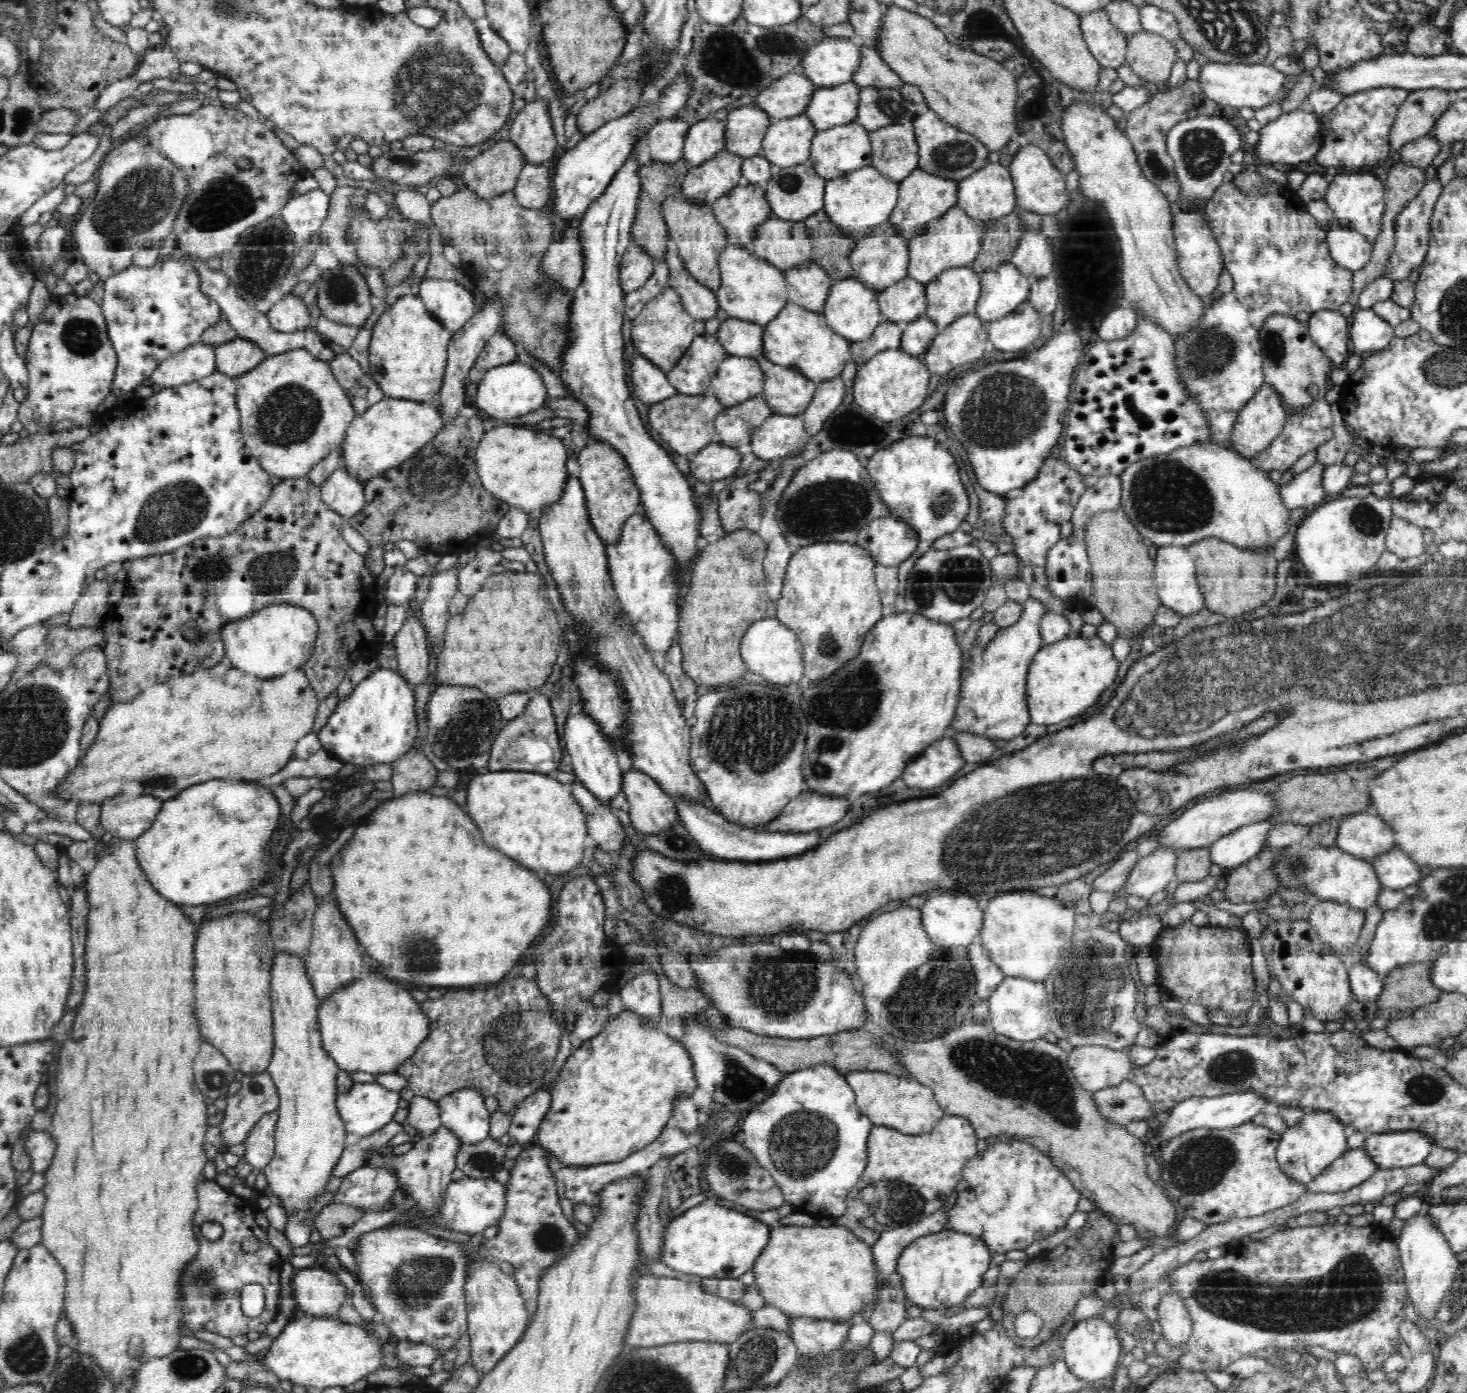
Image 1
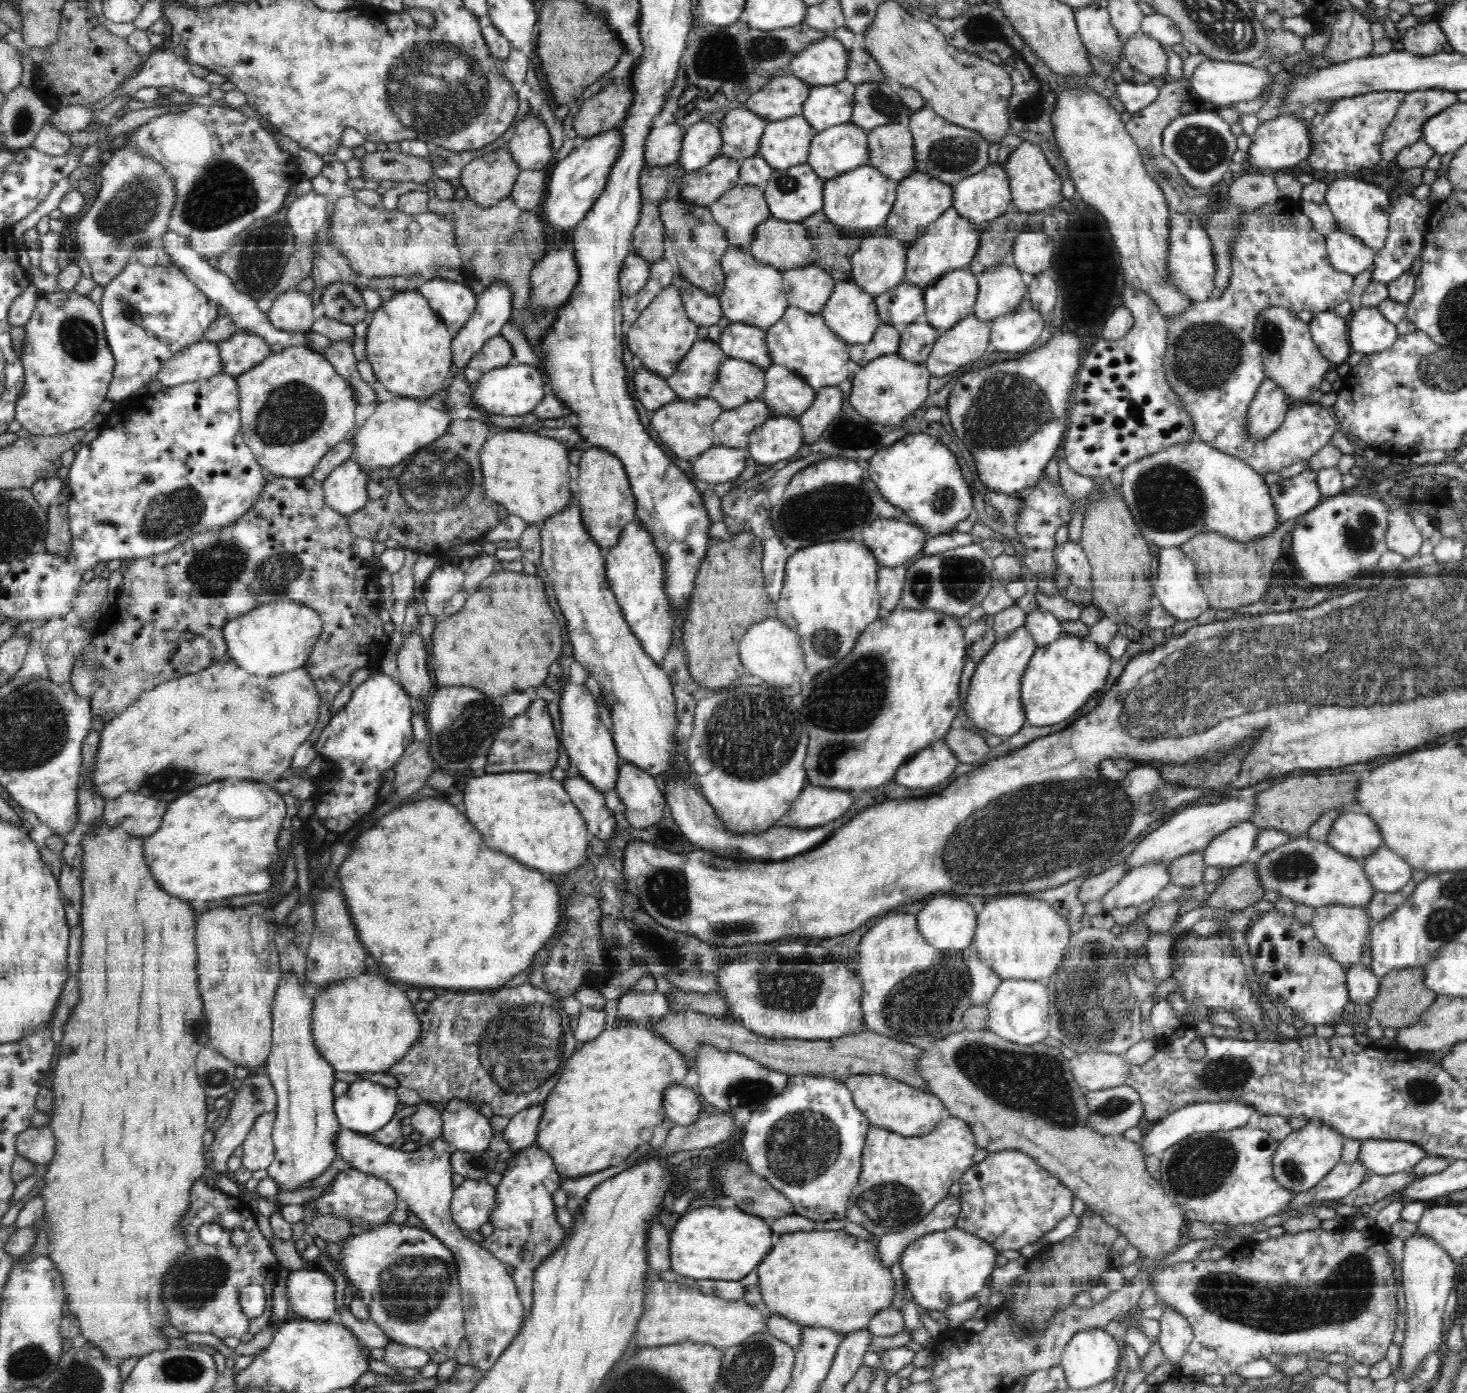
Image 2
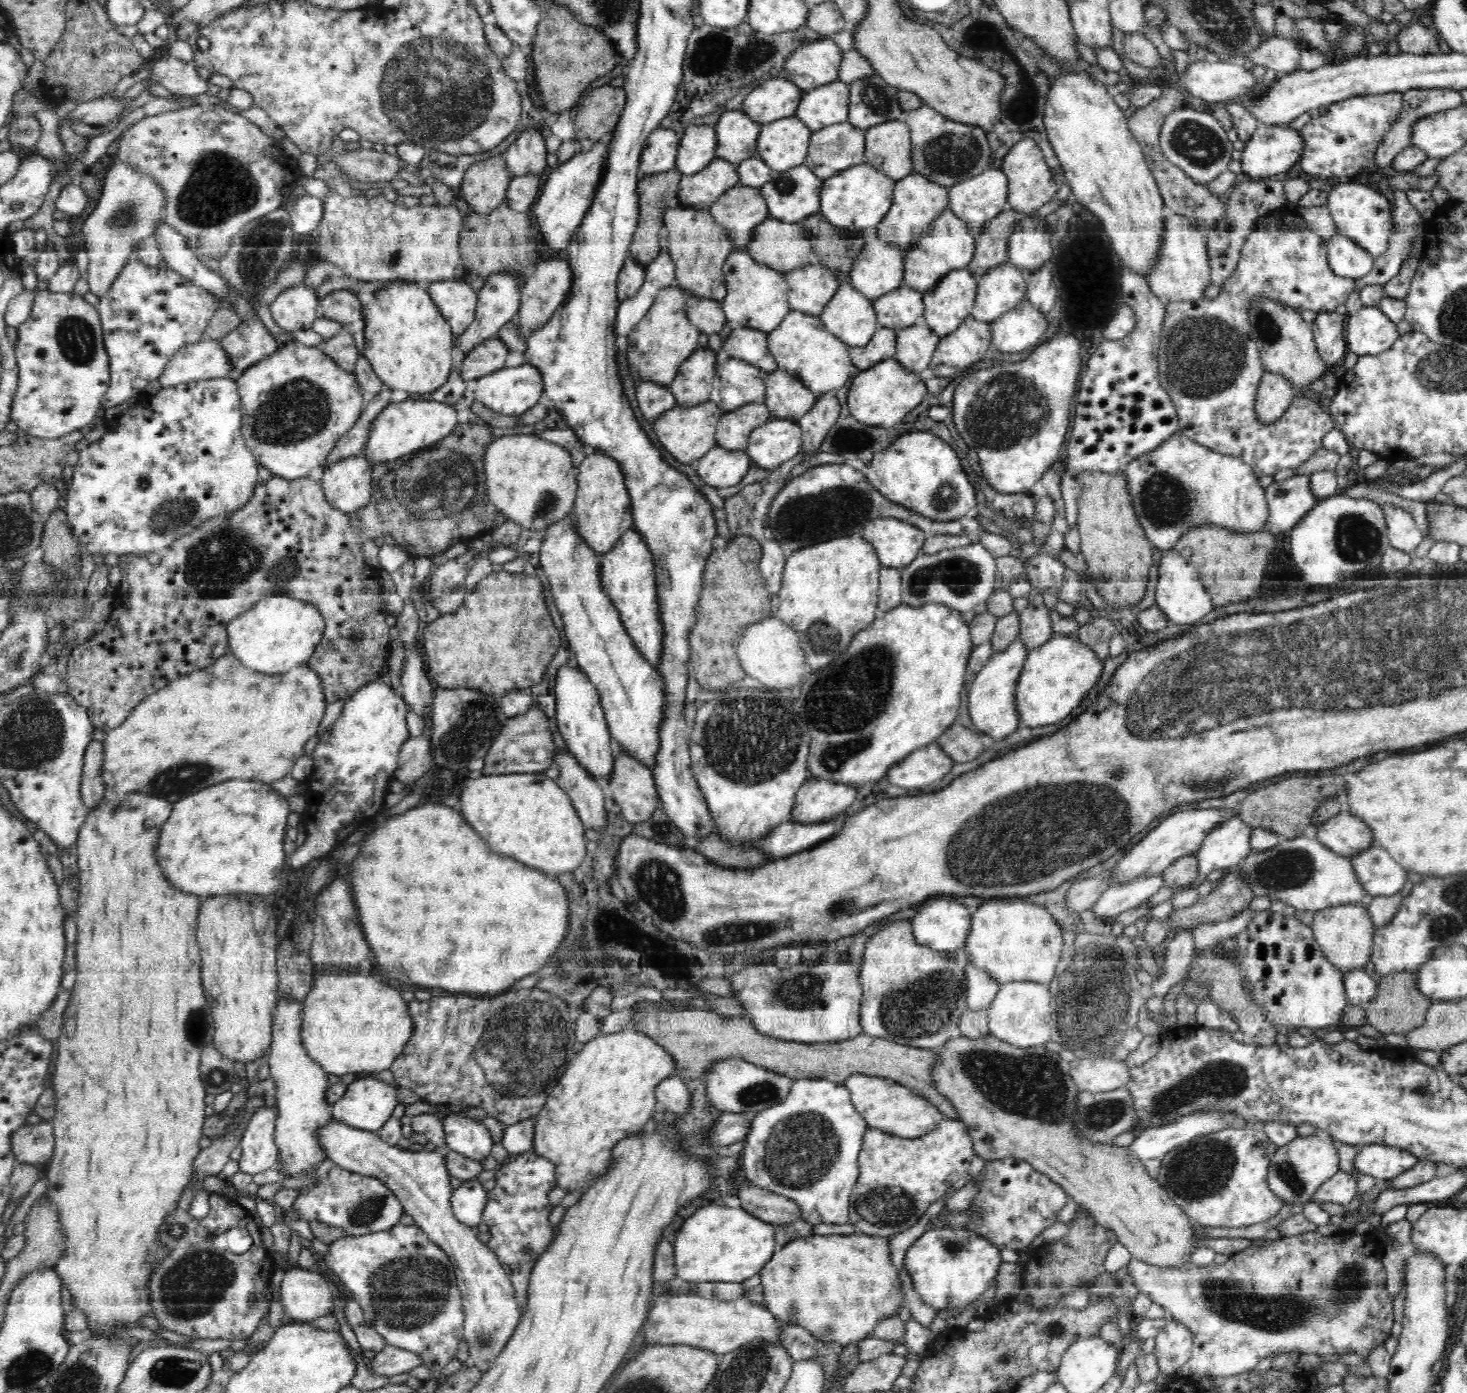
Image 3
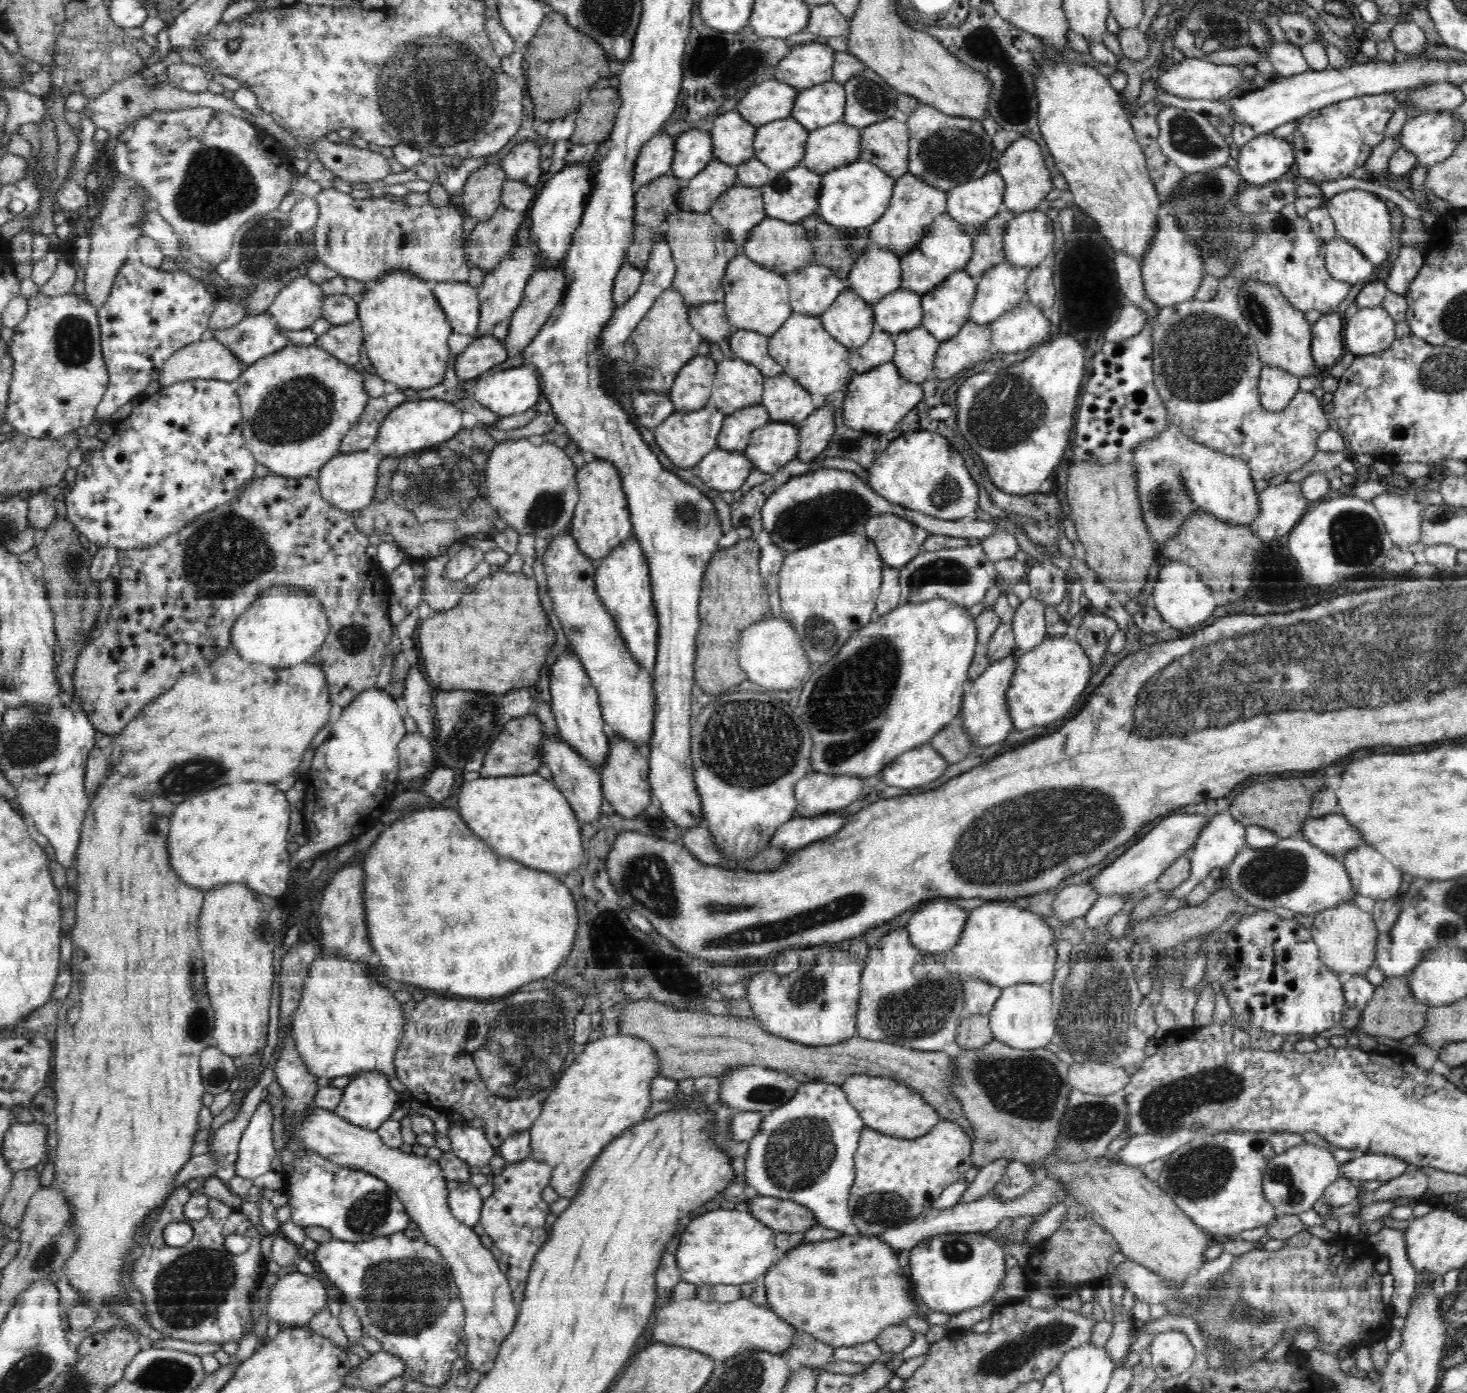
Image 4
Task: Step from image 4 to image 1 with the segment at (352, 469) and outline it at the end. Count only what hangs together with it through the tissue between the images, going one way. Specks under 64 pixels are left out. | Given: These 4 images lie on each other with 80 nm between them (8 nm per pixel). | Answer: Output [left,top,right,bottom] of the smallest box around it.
[321,468,366,518]

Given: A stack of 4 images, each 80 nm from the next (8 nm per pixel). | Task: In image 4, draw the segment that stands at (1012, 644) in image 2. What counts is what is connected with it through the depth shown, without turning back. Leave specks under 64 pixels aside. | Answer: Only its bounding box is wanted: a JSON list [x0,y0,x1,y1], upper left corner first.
[960,653,1018,746]

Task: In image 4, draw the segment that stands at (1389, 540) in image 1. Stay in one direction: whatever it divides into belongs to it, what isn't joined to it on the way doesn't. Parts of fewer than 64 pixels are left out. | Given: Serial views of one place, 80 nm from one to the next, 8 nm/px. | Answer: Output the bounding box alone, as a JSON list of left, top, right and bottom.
[1372,491,1443,548]

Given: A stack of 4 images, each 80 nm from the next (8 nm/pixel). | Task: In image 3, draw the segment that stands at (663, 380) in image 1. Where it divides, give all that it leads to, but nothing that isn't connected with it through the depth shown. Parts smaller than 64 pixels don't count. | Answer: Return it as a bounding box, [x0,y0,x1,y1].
[636,382,677,422]

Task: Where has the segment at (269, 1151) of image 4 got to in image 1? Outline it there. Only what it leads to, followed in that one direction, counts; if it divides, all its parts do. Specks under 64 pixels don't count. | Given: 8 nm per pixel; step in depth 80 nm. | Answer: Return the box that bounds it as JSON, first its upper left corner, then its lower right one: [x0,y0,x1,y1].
[243,1110,279,1168]

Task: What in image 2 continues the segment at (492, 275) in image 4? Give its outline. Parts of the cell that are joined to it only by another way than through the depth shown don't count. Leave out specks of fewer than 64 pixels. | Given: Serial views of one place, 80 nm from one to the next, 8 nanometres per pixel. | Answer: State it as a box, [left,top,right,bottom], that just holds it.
[451,282,513,366]

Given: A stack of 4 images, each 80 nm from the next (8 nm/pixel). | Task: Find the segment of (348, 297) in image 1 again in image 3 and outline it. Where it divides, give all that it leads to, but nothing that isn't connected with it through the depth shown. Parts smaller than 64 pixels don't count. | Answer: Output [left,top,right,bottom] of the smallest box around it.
[319,289,364,327]

